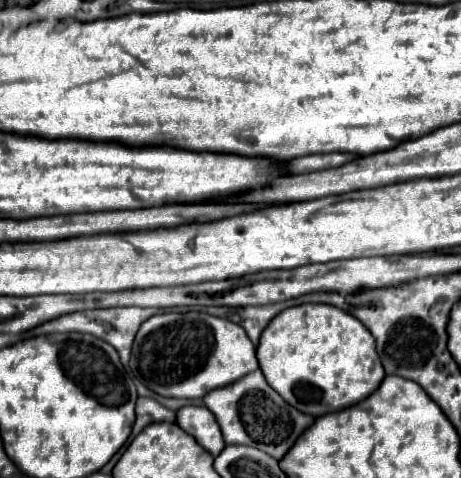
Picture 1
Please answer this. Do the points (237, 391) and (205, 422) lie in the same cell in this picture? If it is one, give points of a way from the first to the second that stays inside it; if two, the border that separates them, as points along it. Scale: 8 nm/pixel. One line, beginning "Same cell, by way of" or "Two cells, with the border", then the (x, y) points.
Two cells, with the border (204, 405), (216, 417), (227, 445)

